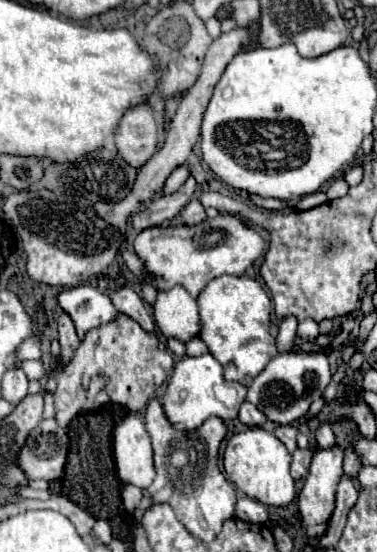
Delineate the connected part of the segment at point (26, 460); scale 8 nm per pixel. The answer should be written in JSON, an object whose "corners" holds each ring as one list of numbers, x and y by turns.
{"corners":[[42,420,26,438,26,444,18,452,18,466,22,472,28,476,28,480,56,480,64,472,66,464,66,454,68,454,68,436,62,428,58,428,56,420]]}

